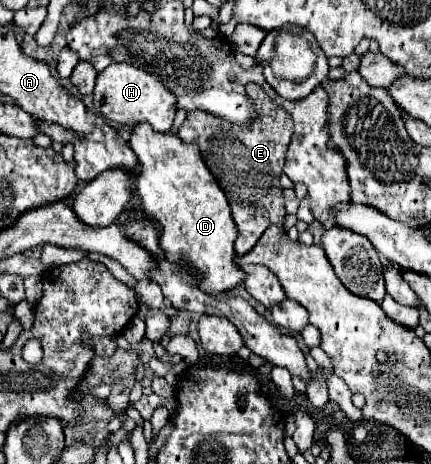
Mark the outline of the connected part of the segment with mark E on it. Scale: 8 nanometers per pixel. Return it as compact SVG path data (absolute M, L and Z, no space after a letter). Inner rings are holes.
M247 84L246 92L256 108L256 117L252 123L232 126L222 118L216 118L202 110L192 110L178 130L182 142L192 142L200 146L210 172L218 180L220 188L226 192L232 208L232 218L238 226L238 240L234 246L238 256L250 252L270 224L284 226L286 210L278 180L294 130L290 114L276 106L258 84Z

